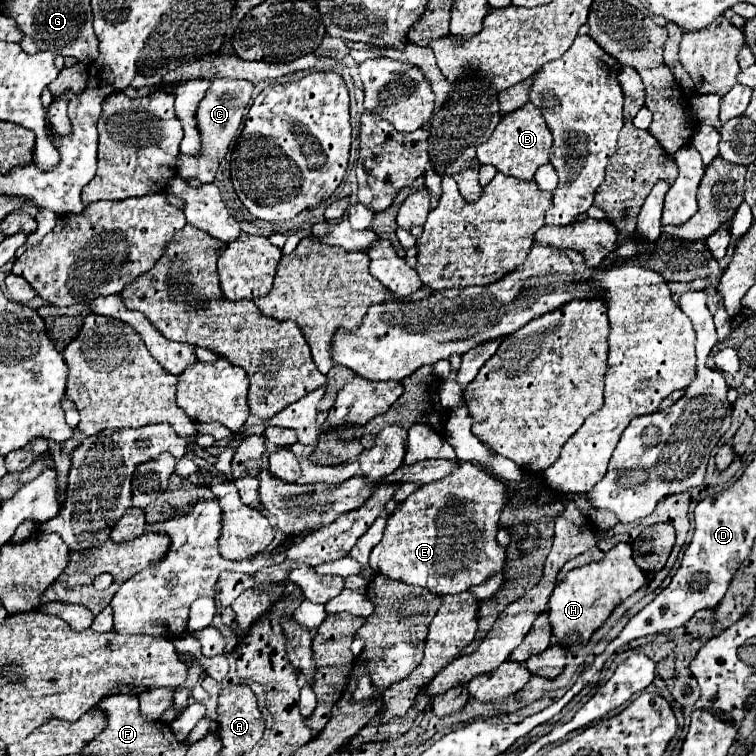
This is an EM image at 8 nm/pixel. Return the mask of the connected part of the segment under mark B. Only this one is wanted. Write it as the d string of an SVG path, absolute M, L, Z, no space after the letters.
M525 104L501 118L491 138L477 146L477 158L481 164L491 164L507 176L531 182L537 168L549 164L551 146L553 146L553 134L541 116L541 110L537 110L537 106L533 104Z

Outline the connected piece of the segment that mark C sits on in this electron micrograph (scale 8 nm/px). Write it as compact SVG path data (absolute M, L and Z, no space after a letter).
M219 78L219 80L211 82L211 86L205 92L203 100L199 102L199 108L197 108L197 114L195 114L197 130L199 130L199 136L201 136L201 152L197 156L187 156L187 154L179 152L179 156L177 156L177 174L181 178L185 178L185 180L197 178L203 184L213 182L217 166L223 160L231 140L235 138L235 134L237 134L237 130L241 126L241 120L243 120L247 104L251 100L253 88L255 86L251 82L247 82L247 80Z

